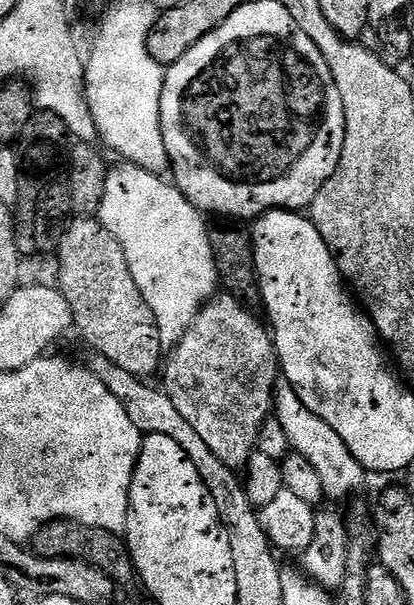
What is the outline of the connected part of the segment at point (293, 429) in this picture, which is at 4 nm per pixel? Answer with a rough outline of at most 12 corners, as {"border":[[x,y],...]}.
{"border":[[293,387],[277,388],[272,411],[291,448],[320,473],[329,498],[365,485],[332,425]]}

